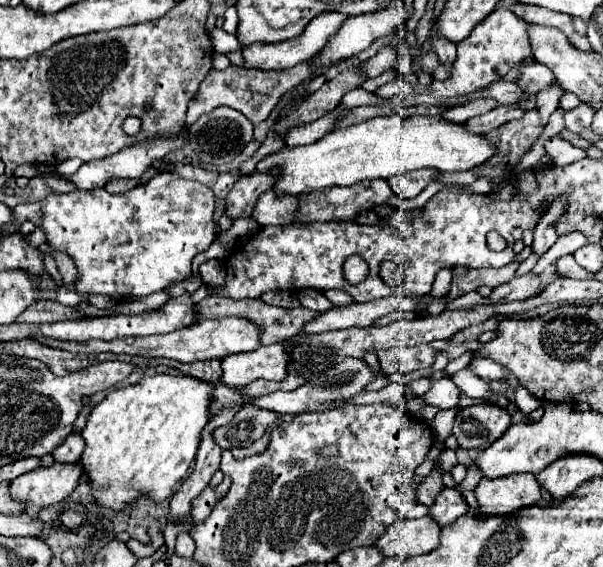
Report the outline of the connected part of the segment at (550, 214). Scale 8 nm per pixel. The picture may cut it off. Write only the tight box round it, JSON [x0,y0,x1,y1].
[531,199,565,255]

